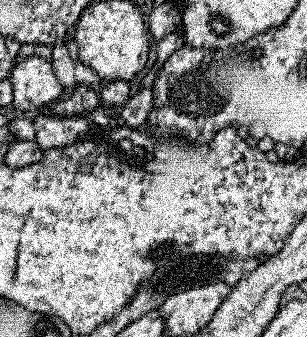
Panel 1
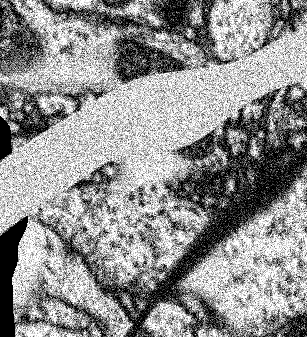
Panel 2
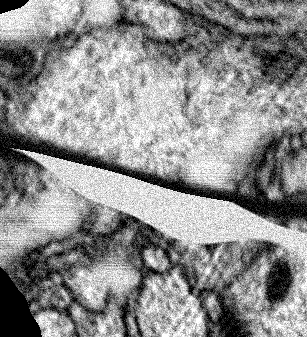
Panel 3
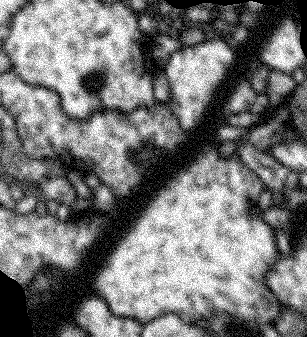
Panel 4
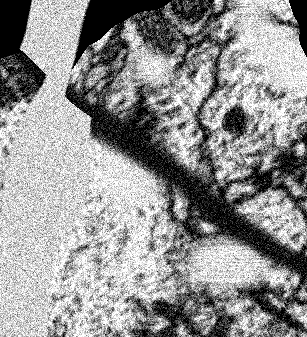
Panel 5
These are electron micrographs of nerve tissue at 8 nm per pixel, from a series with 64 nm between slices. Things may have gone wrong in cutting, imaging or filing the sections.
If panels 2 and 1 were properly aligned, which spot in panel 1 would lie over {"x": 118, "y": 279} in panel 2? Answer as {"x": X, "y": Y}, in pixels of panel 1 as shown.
{"x": 253, "y": 254}

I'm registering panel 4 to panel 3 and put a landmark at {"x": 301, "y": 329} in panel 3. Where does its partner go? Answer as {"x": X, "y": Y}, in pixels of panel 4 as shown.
{"x": 79, "y": 36}

